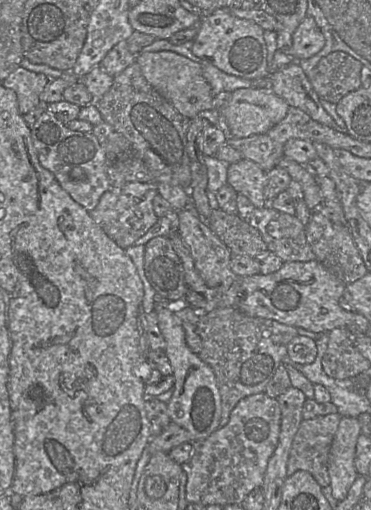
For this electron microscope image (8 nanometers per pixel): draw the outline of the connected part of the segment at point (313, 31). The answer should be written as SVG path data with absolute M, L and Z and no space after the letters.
M307 16L293 34L294 61L309 59L325 46L325 37L314 18Z

